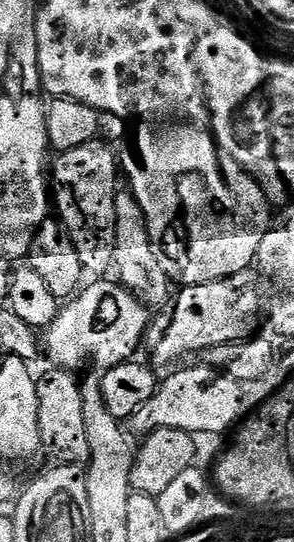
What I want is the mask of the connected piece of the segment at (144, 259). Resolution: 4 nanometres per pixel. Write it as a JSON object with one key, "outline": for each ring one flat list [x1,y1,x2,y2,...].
{"outline":[[131,192,118,193,115,200,115,244,113,245,113,266,120,285,145,303,150,308,164,307,170,301,171,283,167,272,163,272,163,264,159,264,159,256,155,256,155,248,151,244,149,229,145,223,143,208,135,200]]}

